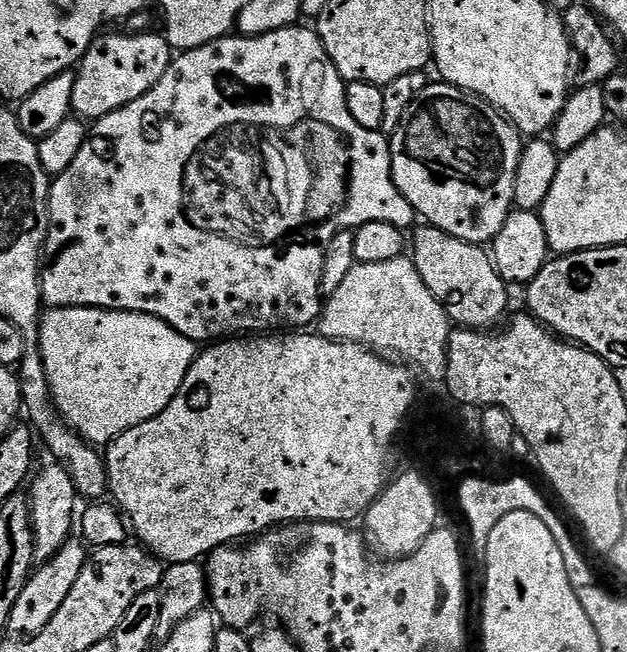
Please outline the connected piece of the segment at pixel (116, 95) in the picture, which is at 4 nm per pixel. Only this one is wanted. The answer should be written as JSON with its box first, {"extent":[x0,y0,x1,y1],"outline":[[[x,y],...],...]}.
{"extent":[72,32,174,122],"outline":[[[144,32],[141,36],[97,35],[88,47],[87,54],[75,69],[72,112],[88,122],[101,120],[106,114],[142,98],[160,79],[172,64],[174,49],[167,35],[155,36]]]}

